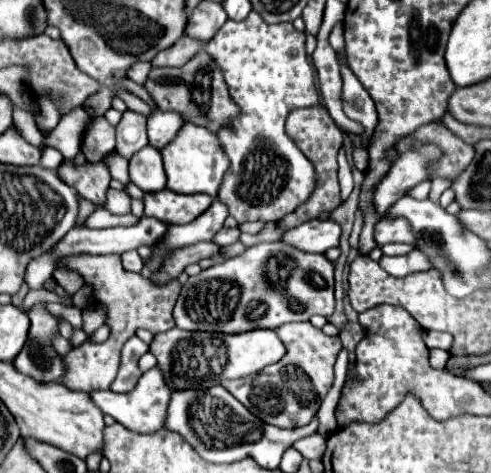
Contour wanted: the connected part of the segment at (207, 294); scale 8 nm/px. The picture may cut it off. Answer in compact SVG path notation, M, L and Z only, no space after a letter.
M285 241L259 243L247 247L241 255L225 259L195 277L189 277L177 299L173 317L179 329L185 331L221 331L241 333L245 329L277 329L291 321L309 321L313 315L329 317L335 309L333 297L333 263L325 255L305 253Z

